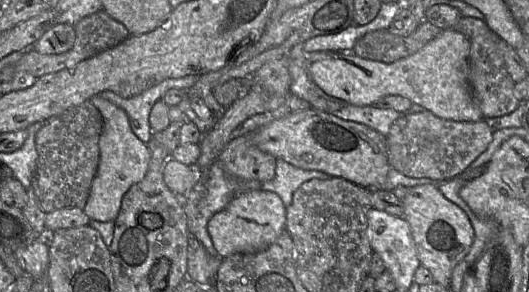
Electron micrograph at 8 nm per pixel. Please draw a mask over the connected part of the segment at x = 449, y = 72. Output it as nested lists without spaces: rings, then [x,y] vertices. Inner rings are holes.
[[[448,28],[416,53],[392,63],[365,59],[353,50],[327,50],[306,55],[306,68],[324,92],[353,105],[376,105],[388,95],[400,95],[440,118],[475,122],[484,118],[469,83],[470,45],[464,34]]]

